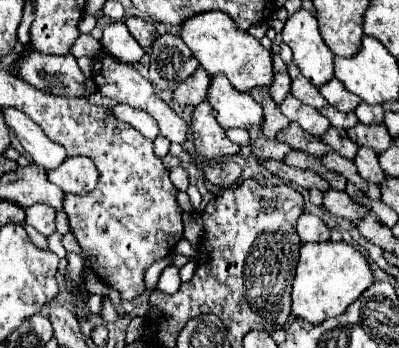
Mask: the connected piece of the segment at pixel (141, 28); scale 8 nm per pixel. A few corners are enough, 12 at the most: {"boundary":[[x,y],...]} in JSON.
{"boundary":[[140,16],[126,18],[130,34],[144,48],[158,36],[156,26]]}

